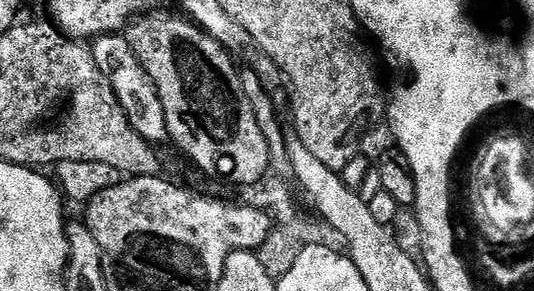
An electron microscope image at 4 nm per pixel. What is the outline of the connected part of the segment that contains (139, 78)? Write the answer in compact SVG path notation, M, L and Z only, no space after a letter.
M108 33L105 37L95 38L90 45L94 55L94 63L98 63L98 71L112 82L112 89L116 93L118 103L122 103L122 111L126 111L126 119L142 139L150 143L161 143L169 140L166 127L166 115L162 111L162 99L158 99L158 91L146 75L138 55L130 47L127 36L120 33Z

